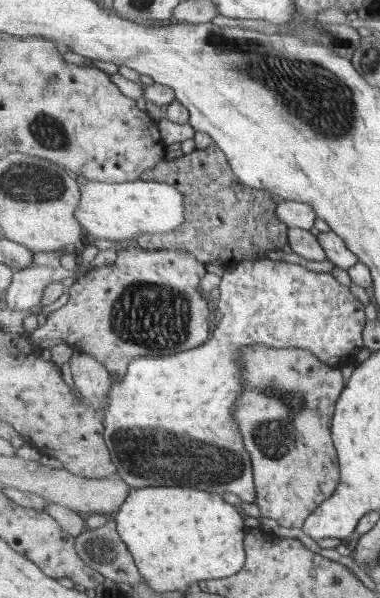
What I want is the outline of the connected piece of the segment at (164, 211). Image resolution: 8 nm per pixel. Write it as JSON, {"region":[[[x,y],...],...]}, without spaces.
{"region":[[[143,178],[123,183],[87,180],[82,185],[82,199],[76,209],[87,239],[98,238],[128,242],[142,233],[169,234],[183,226],[187,218],[187,200],[175,185]]]}

